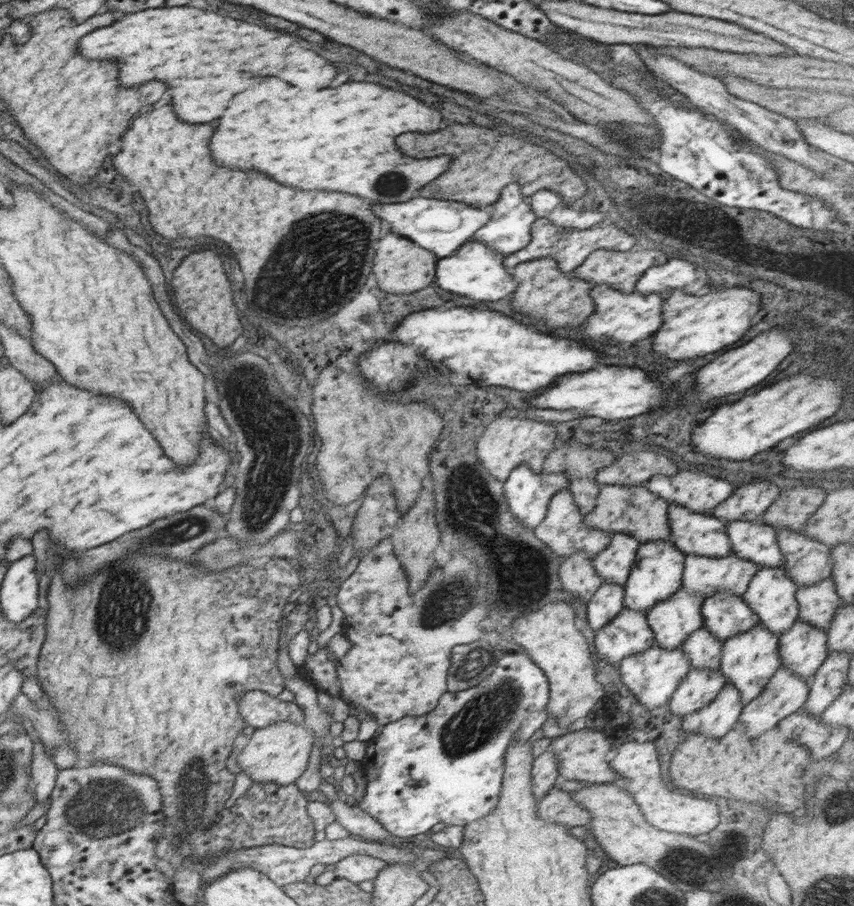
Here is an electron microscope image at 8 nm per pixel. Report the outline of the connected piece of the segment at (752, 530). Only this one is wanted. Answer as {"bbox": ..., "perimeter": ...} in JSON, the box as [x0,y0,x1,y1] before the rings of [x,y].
{"bbox":[726,520,785,568],"perimeter":[[[732,520],[726,525],[731,552],[738,558],[755,562],[759,568],[785,566],[776,528],[757,520]]]}

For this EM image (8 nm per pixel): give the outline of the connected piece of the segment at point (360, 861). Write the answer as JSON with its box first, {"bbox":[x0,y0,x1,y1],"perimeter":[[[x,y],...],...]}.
{"bbox":[334,852,388,885],"perimeter":[[[355,852],[336,864],[334,874],[336,879],[350,880],[359,885],[361,882],[374,880],[380,870],[388,866],[383,859],[372,857],[370,854]]]}

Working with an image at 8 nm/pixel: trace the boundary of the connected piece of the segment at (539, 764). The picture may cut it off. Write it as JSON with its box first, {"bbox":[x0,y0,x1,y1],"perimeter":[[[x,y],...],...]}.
{"bbox":[531,749,560,802],"perimeter":[[[546,749],[541,755],[533,760],[533,767],[531,768],[531,788],[535,800],[538,802],[542,797],[560,780],[557,769],[556,755]]]}

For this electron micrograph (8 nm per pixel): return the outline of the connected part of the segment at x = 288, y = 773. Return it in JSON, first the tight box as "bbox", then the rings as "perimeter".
{"bbox":[236,721,313,786],"perimeter":[[[282,721],[256,729],[236,760],[242,766],[241,771],[246,772],[254,783],[286,786],[295,783],[307,769],[313,742],[313,732],[304,724]]]}

